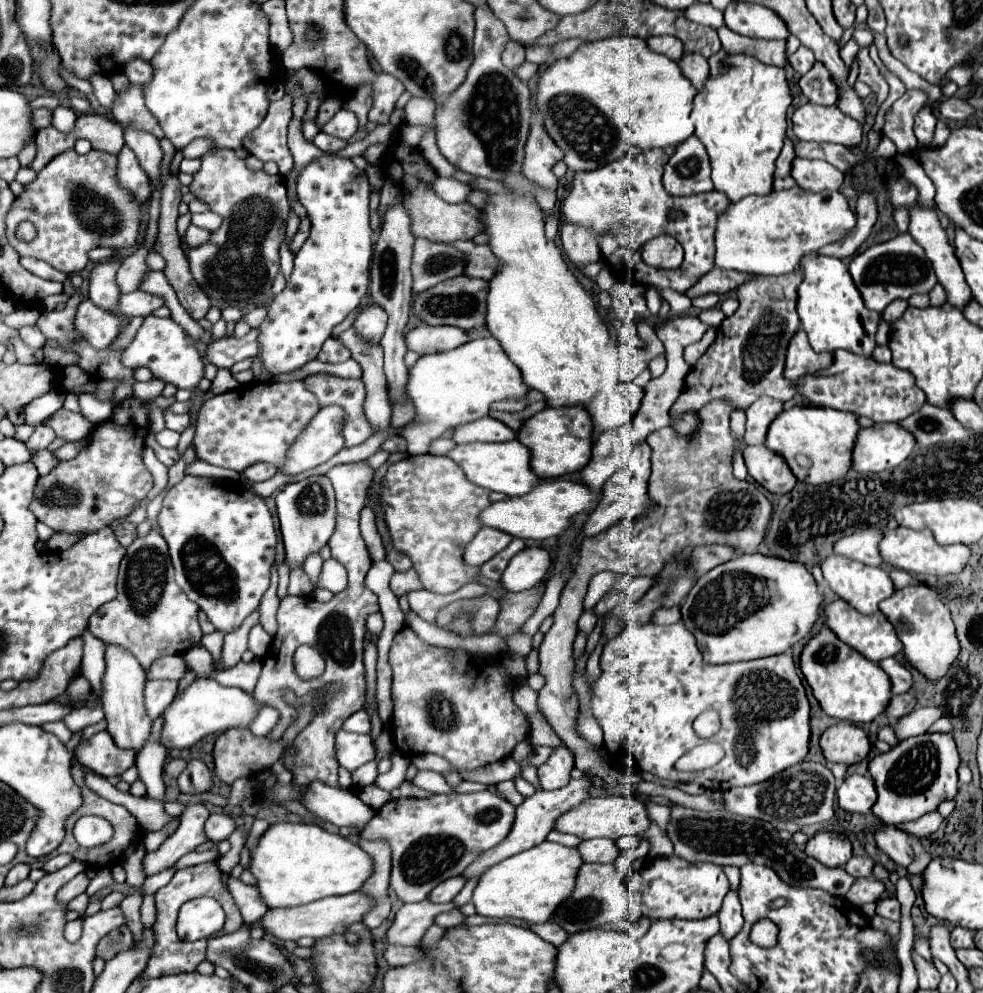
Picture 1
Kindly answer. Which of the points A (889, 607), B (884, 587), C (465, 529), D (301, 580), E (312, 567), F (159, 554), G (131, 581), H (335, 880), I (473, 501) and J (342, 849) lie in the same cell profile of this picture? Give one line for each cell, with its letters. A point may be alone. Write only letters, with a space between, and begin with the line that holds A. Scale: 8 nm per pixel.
A
B
C I
D
E
F G
H J

